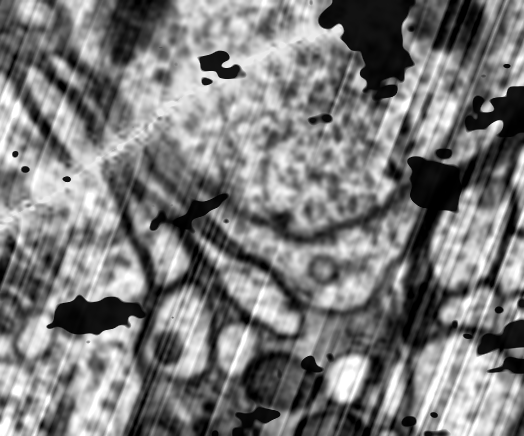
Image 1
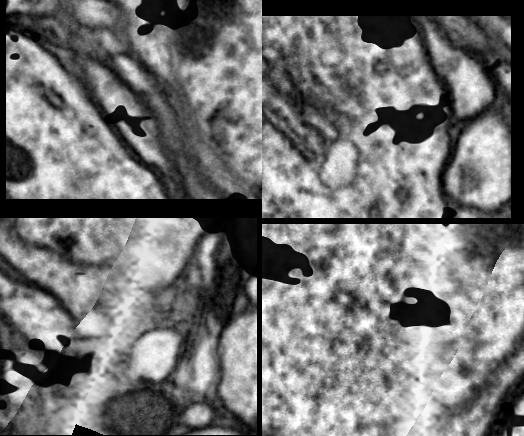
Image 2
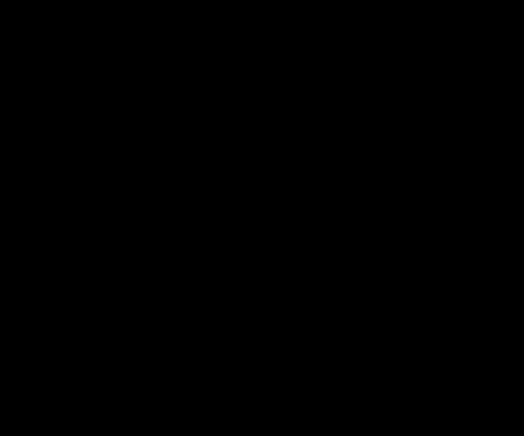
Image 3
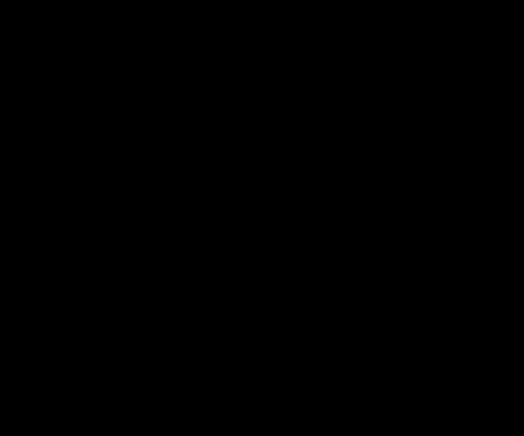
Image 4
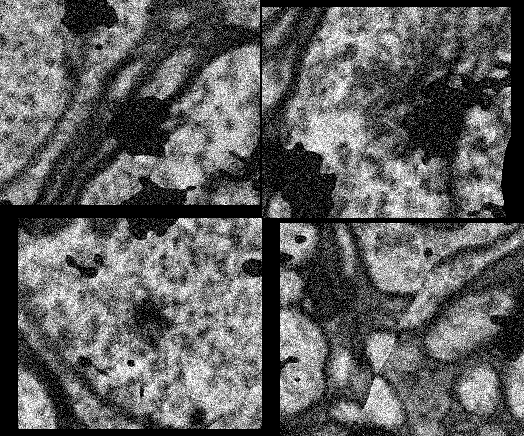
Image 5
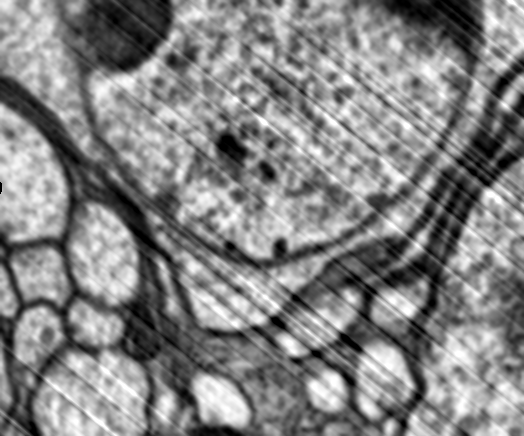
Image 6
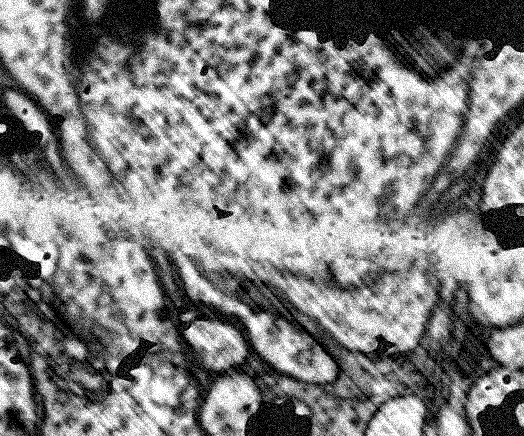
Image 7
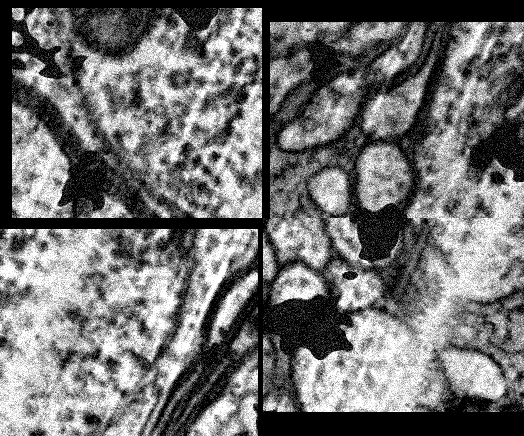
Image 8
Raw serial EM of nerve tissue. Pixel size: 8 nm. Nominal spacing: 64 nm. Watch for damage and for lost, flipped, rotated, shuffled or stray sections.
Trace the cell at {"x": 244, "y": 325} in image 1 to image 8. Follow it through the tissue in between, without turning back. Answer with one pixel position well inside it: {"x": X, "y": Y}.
{"x": 331, "y": 189}

